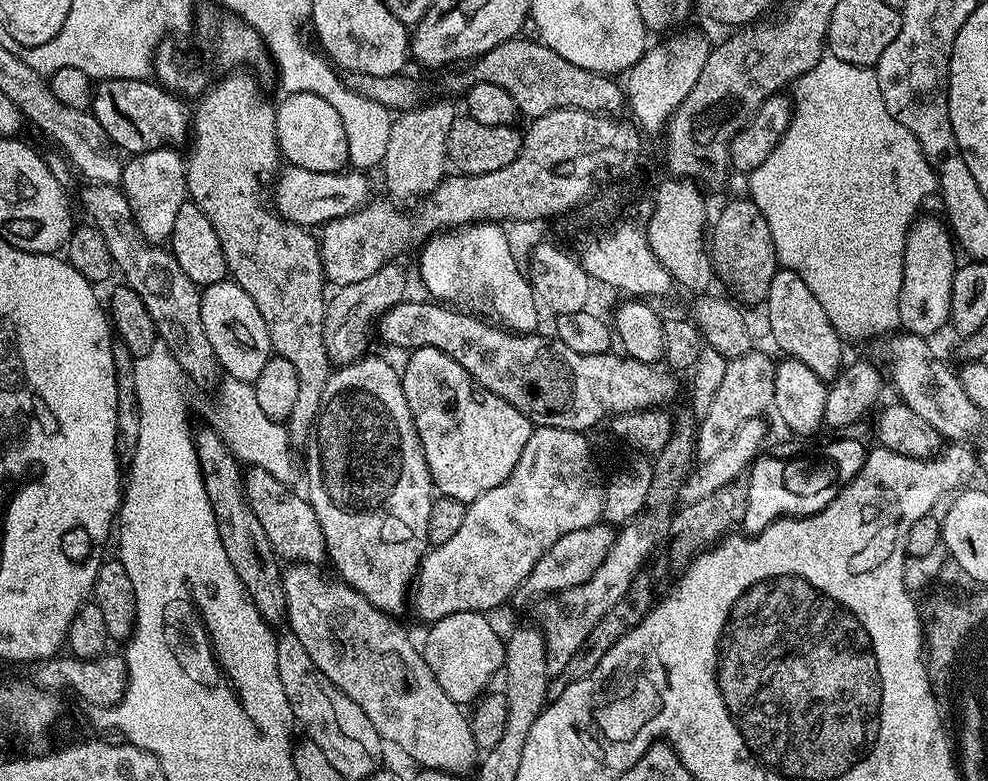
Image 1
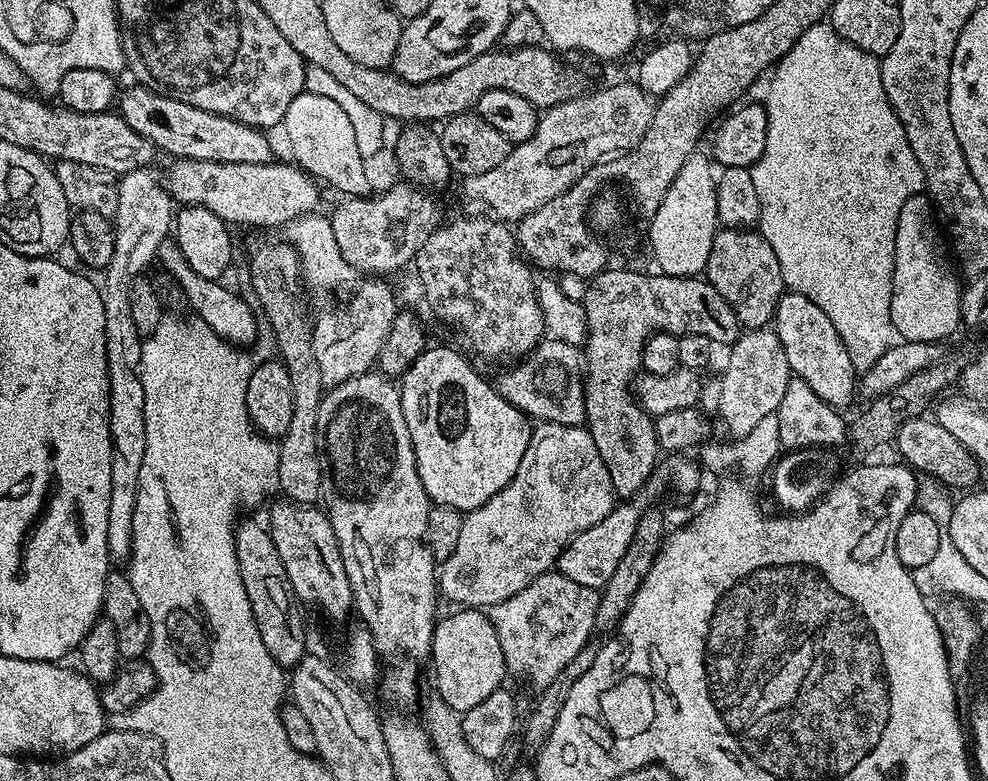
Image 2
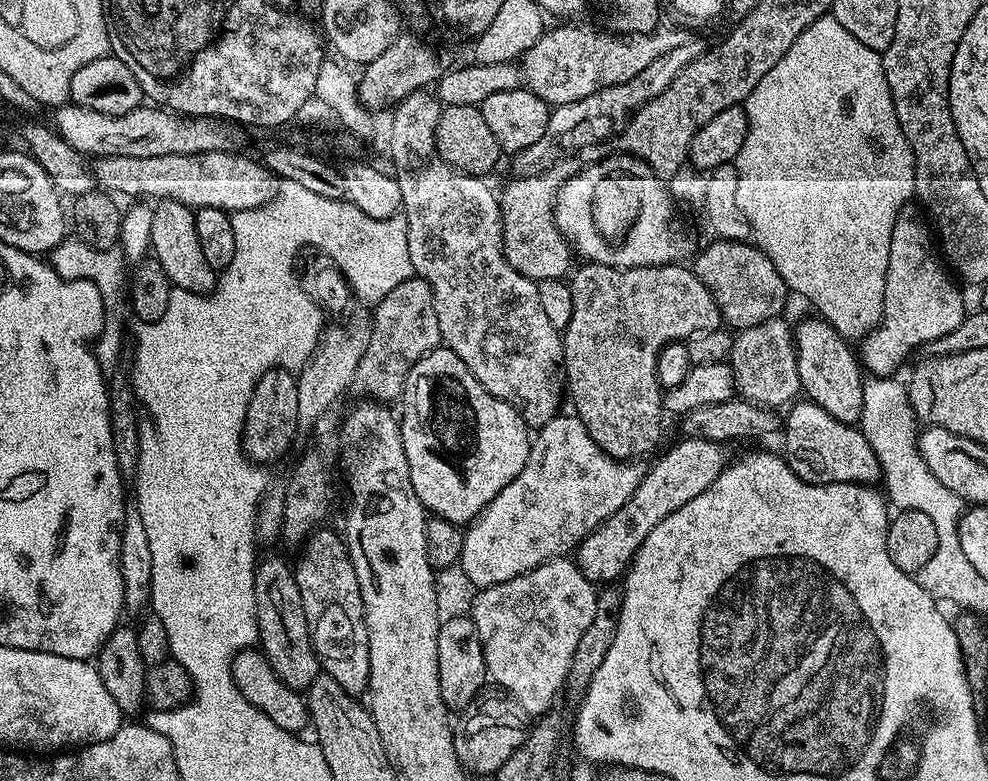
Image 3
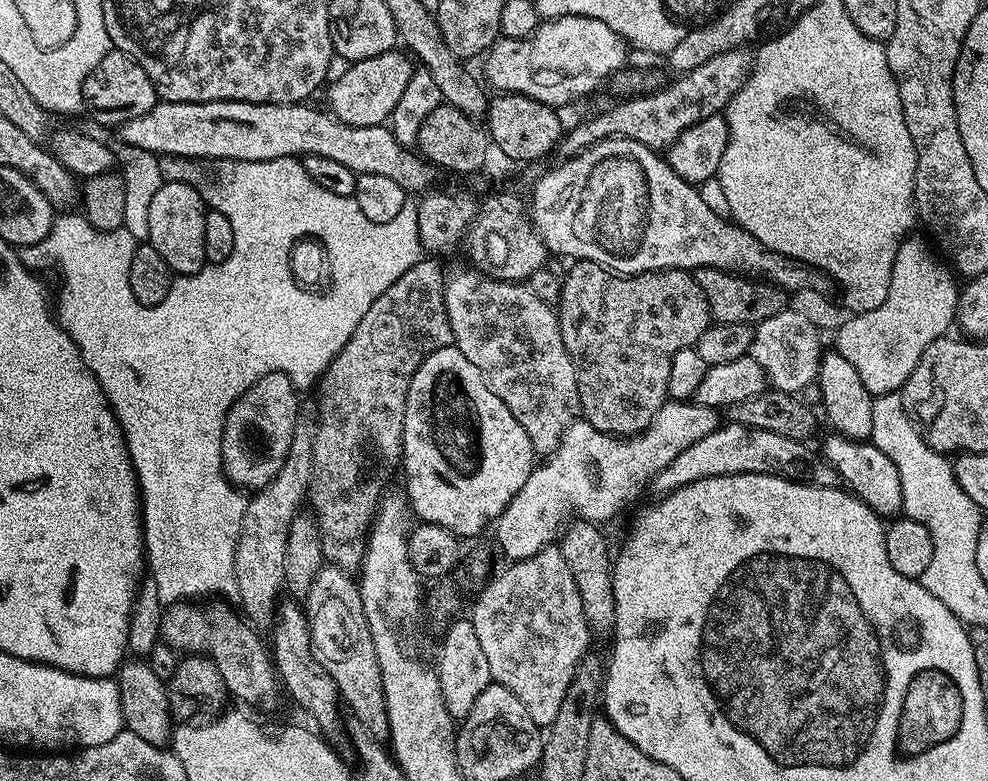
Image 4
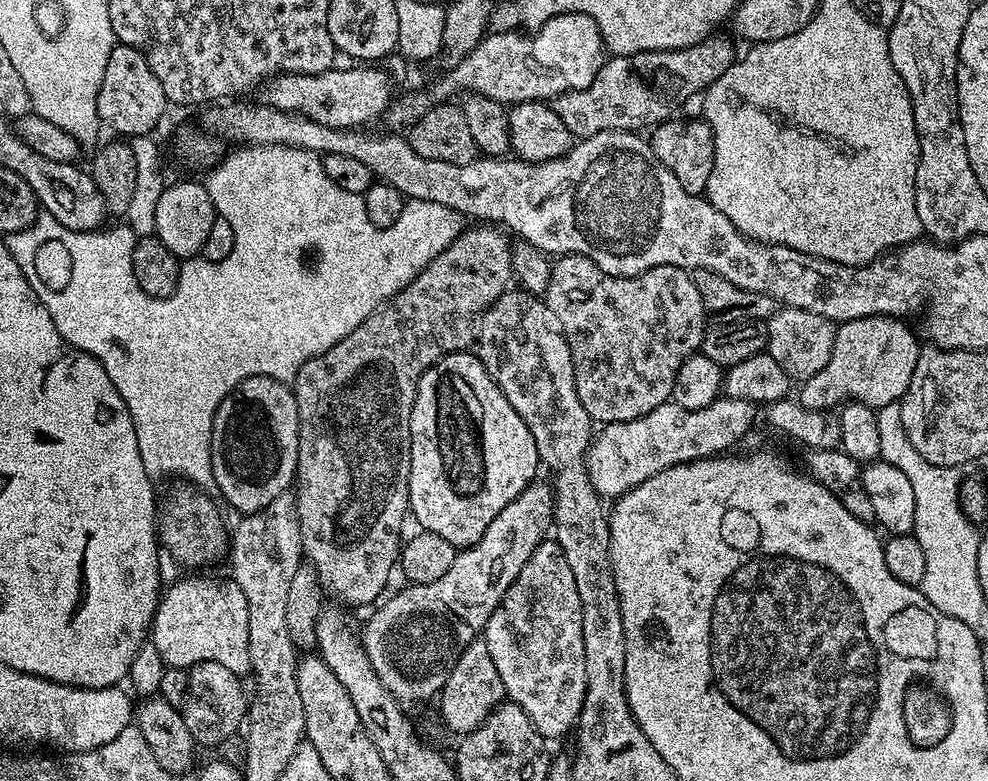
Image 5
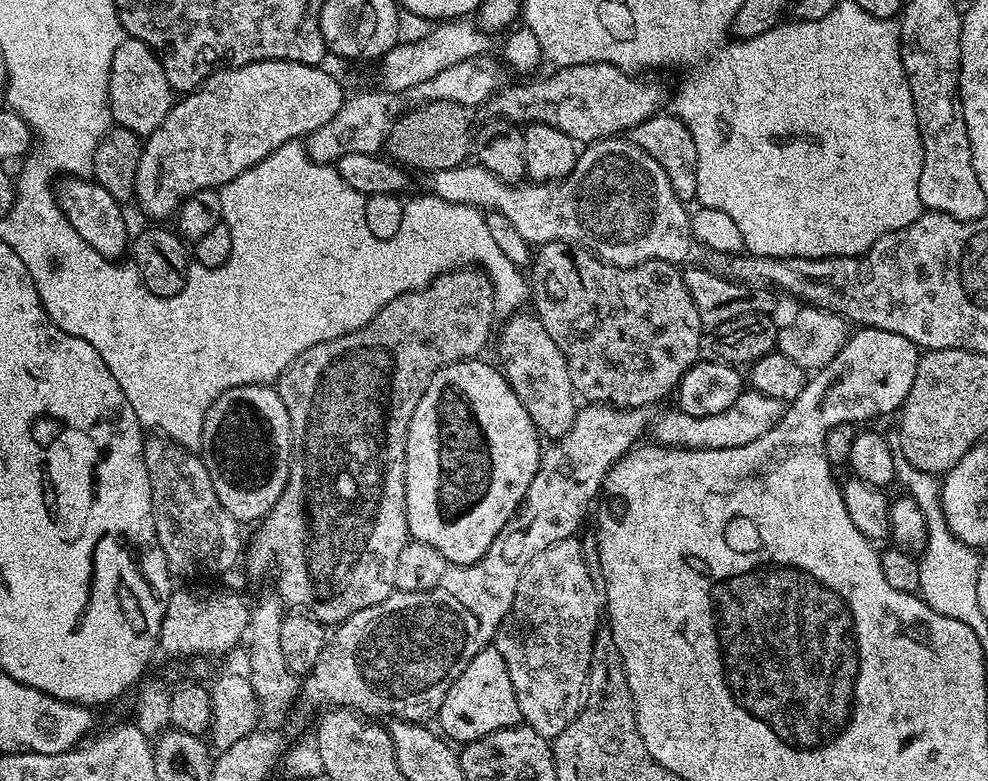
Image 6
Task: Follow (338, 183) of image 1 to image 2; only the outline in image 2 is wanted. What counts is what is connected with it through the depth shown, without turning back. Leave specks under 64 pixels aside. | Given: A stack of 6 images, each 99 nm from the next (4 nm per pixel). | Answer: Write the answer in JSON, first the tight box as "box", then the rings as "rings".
{"box":[163,159,321,229],"rings":[[[173,159],[168,168],[168,177],[163,177],[164,189],[168,191],[177,205],[201,204],[206,210],[214,210],[229,226],[245,224],[248,228],[283,229],[299,216],[317,211],[320,204],[321,185],[295,163],[247,164],[246,162],[212,162],[210,160]]]}

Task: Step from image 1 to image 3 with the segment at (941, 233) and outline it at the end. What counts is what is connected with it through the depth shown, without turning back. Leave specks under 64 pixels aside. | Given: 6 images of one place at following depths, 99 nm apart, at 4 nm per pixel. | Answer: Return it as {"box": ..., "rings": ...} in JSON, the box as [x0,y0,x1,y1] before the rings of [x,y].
{"box":[858,202,966,373],"rings":[[[909,202],[898,214],[894,222],[894,234],[890,238],[884,318],[880,326],[869,332],[858,344],[861,365],[869,373],[895,373],[892,371],[911,354],[912,348],[923,349],[932,340],[950,334],[966,315],[964,296],[956,289],[955,283],[957,281],[950,275],[938,251],[933,229],[925,213],[915,203]]]}

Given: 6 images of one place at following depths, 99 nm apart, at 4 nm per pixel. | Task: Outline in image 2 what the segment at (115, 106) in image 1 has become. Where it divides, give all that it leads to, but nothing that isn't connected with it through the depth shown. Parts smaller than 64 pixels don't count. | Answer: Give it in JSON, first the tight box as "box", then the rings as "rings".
{"box":[118,86,272,164],"rings":[[[131,86],[119,93],[118,115],[142,138],[150,141],[153,149],[162,151],[168,158],[182,160],[210,160],[212,162],[246,162],[247,164],[271,164],[272,144],[259,128],[252,128],[229,116],[219,116],[206,110],[198,110],[178,98],[166,98],[143,86]]]}

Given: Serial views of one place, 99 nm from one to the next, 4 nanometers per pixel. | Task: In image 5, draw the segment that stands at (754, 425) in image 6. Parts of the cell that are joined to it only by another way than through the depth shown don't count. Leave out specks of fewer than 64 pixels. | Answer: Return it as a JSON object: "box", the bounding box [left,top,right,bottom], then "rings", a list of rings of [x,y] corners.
{"box":[587,396,758,498],"rings":[[[724,396],[702,410],[686,410],[669,402],[650,410],[650,414],[642,418],[605,424],[593,435],[587,448],[590,482],[601,498],[622,497],[634,486],[646,482],[646,478],[670,466],[727,453],[733,449],[730,447],[743,441],[747,432],[753,431],[756,416],[758,420],[757,405]]]}

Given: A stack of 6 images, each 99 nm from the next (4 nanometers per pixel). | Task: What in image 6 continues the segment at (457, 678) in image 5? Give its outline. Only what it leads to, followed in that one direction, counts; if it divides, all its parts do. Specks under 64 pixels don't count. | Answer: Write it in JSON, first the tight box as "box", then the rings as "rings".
{"box":[438,646,521,746],"rings":[[[494,646],[478,650],[478,654],[470,658],[470,666],[454,678],[454,686],[450,686],[446,698],[442,698],[438,723],[439,731],[460,746],[486,738],[486,734],[494,734],[494,730],[513,728],[521,723],[514,682],[510,682],[506,662],[502,662],[502,654],[498,654]]]}

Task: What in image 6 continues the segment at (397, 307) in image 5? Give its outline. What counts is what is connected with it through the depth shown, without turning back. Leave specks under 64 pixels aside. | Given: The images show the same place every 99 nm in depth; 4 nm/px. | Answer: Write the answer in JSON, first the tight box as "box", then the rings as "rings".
{"box":[244,266,495,626],"rings":[[[475,266],[453,268],[452,271],[444,272],[438,278],[431,280],[424,288],[396,296],[394,302],[382,306],[382,310],[378,310],[378,314],[374,314],[374,318],[366,322],[366,326],[352,333],[342,334],[333,340],[323,340],[310,346],[310,350],[298,354],[298,358],[294,358],[294,362],[290,362],[287,370],[275,381],[276,393],[282,398],[283,404],[286,405],[286,414],[290,417],[292,440],[290,474],[287,476],[286,486],[283,487],[278,502],[257,525],[258,530],[251,542],[249,539],[244,554],[244,564],[246,562],[249,572],[254,576],[260,576],[268,570],[276,569],[278,584],[276,590],[289,609],[303,610],[321,624],[335,626],[341,624],[346,618],[358,614],[358,610],[366,610],[366,606],[378,606],[386,602],[386,598],[392,596],[396,587],[394,569],[398,563],[398,553],[410,539],[406,522],[406,429],[408,423],[430,378],[434,378],[434,374],[442,370],[442,366],[450,366],[459,360],[470,360],[483,353],[480,351],[487,346],[488,339],[491,336],[493,339],[494,336],[492,320],[494,321],[495,316],[494,294],[488,275]]]}

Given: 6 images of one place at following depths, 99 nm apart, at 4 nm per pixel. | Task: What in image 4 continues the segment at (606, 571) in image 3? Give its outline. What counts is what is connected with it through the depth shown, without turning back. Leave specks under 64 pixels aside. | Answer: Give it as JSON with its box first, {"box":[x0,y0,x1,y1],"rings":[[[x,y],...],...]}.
{"box":[650,422,812,494],"rings":[[[724,422],[719,428],[706,434],[706,438],[702,438],[700,441],[694,442],[694,446],[682,450],[682,454],[678,454],[678,458],[674,458],[674,462],[670,462],[670,466],[666,466],[666,470],[662,470],[652,479],[650,488],[651,491],[656,491],[656,494],[667,494],[690,482],[698,482],[702,478],[729,476],[730,474],[770,474],[771,476],[785,476],[788,480],[800,482],[805,479],[804,471],[807,470],[808,459],[812,456],[811,450],[804,447],[808,446],[803,440],[785,438],[782,434],[773,434],[770,430],[758,430],[754,426]]]}

